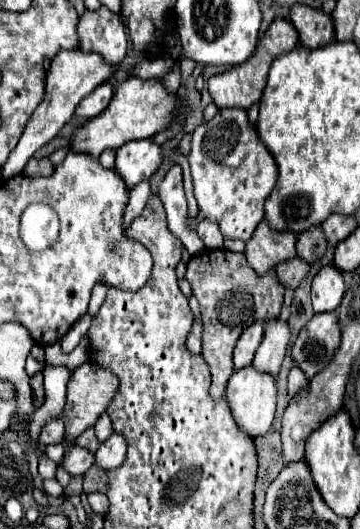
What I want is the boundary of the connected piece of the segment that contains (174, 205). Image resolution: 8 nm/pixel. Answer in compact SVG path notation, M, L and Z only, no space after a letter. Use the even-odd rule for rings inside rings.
M173 166L165 180L159 184L159 198L167 214L169 230L183 242L187 252L195 256L203 250L203 240L197 236L195 226L189 226L189 206L183 190L183 168Z

